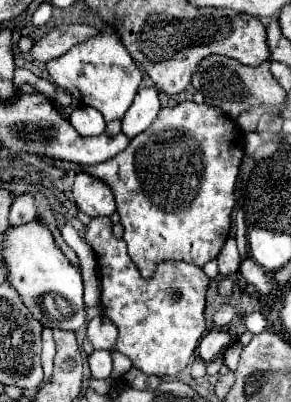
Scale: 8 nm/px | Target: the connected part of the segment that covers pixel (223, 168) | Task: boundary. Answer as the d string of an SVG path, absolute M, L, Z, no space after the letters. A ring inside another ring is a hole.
M184 101L176 107L166 107L158 113L156 123L144 133L136 135L132 143L112 157L106 163L94 167L66 165L62 161L46 161L50 165L86 171L106 183L110 183L116 207L120 213L120 221L124 225L124 241L128 245L128 255L140 269L144 277L150 277L154 265L164 259L182 259L186 263L204 265L210 259L216 259L224 241L230 233L230 215L234 209L234 189L240 159L244 153L244 137L230 123L230 119L210 105L196 105L194 101Z

